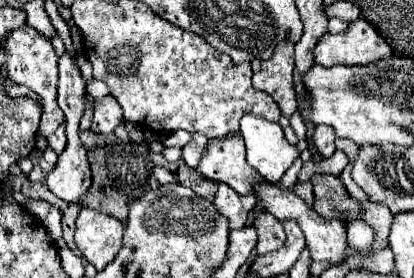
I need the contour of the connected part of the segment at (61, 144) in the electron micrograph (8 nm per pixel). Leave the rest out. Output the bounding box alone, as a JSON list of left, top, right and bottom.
[47,124,65,154]

